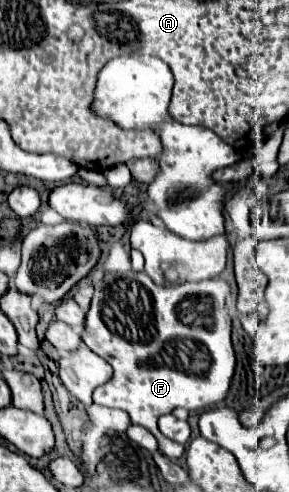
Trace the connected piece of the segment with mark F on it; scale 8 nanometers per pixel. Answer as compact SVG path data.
M105 272L103 280L95 282L95 294L87 312L85 330L81 334L83 342L87 342L93 352L97 352L113 366L111 380L93 392L93 402L127 412L133 424L145 426L157 438L161 454L179 460L185 448L159 432L157 418L161 414L169 414L177 406L197 410L221 402L227 396L235 372L235 352L231 346L231 316L225 306L225 300L231 294L231 286L223 278L185 282L175 286L157 286L145 272L125 272L119 278L125 282L113 282L115 274Z

